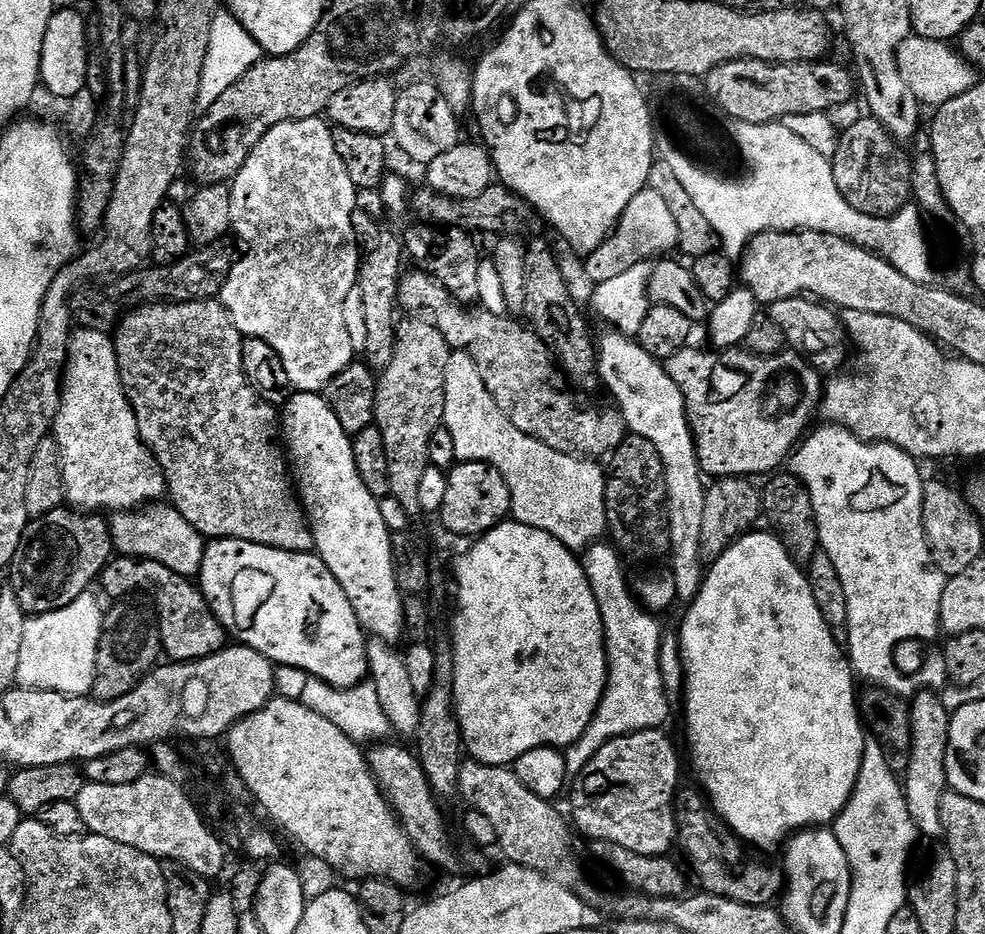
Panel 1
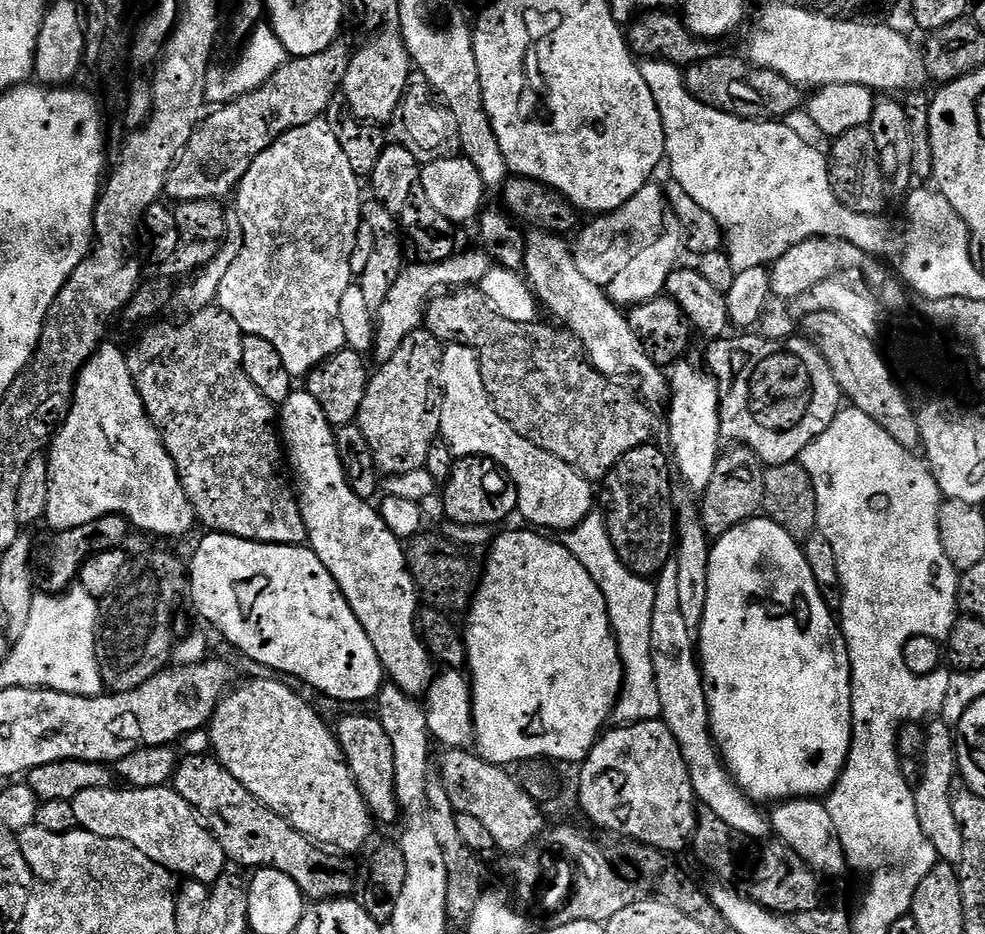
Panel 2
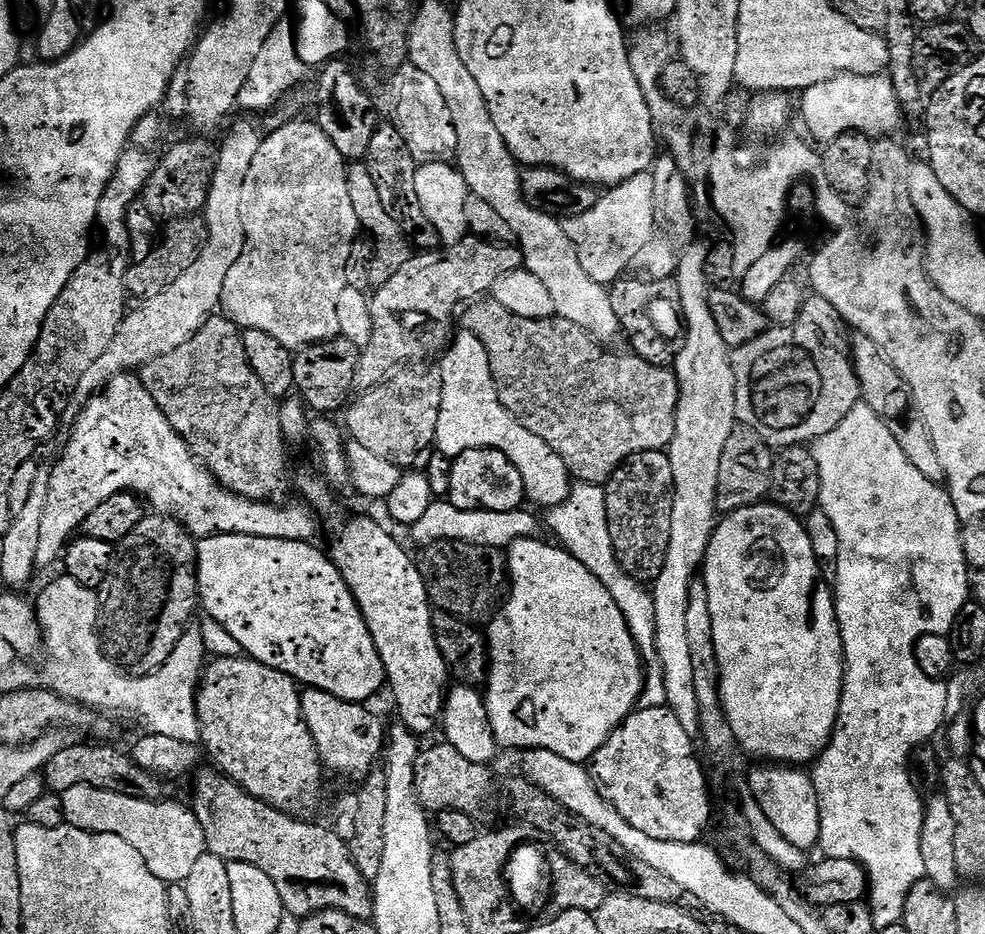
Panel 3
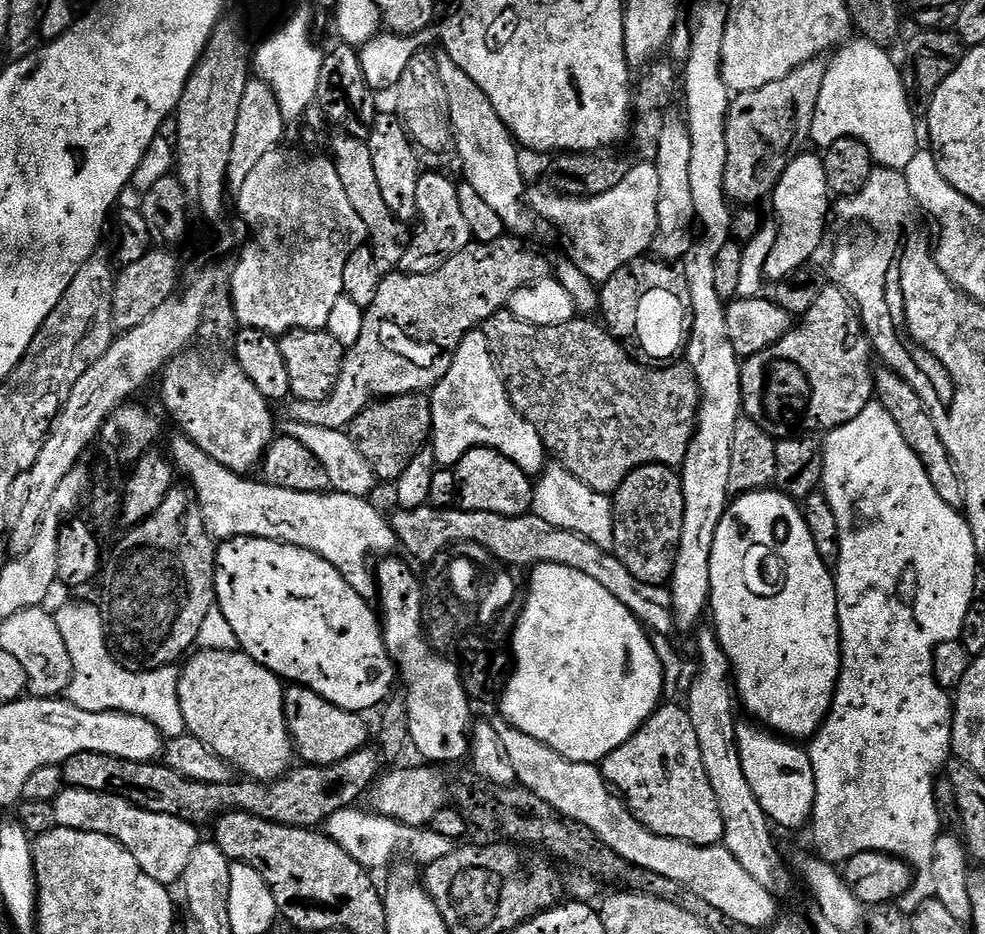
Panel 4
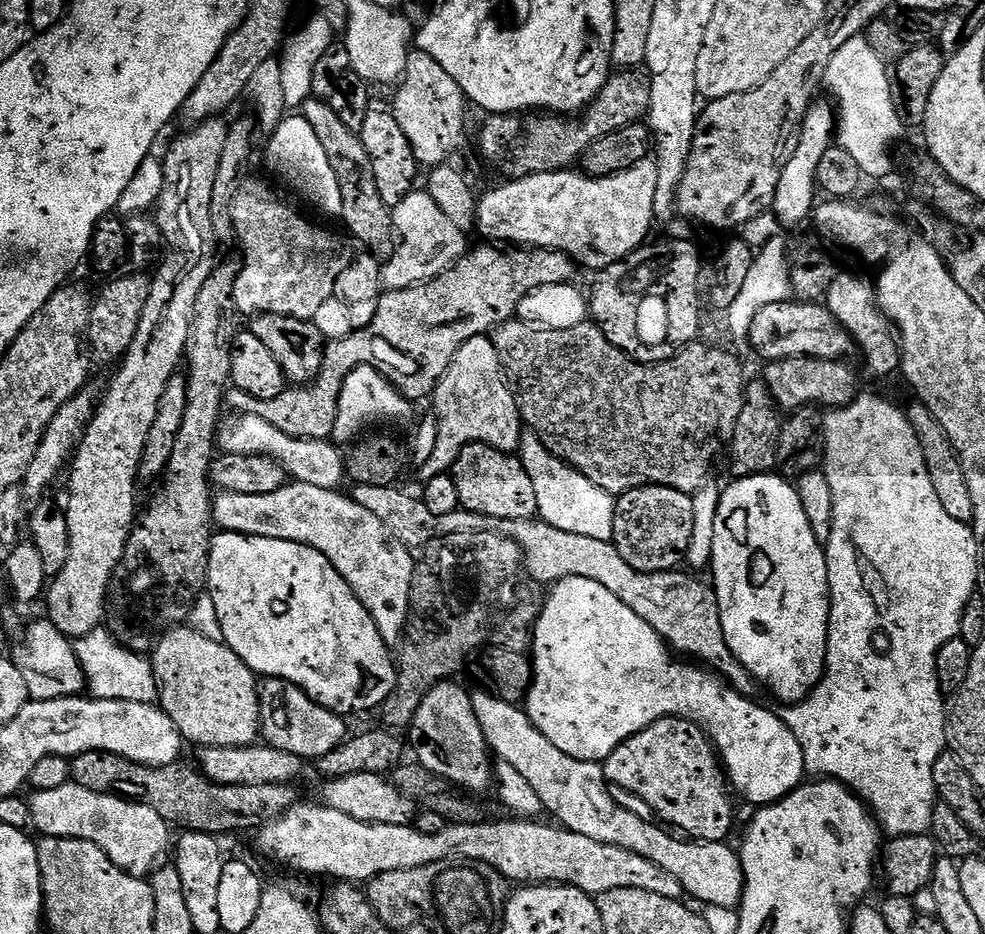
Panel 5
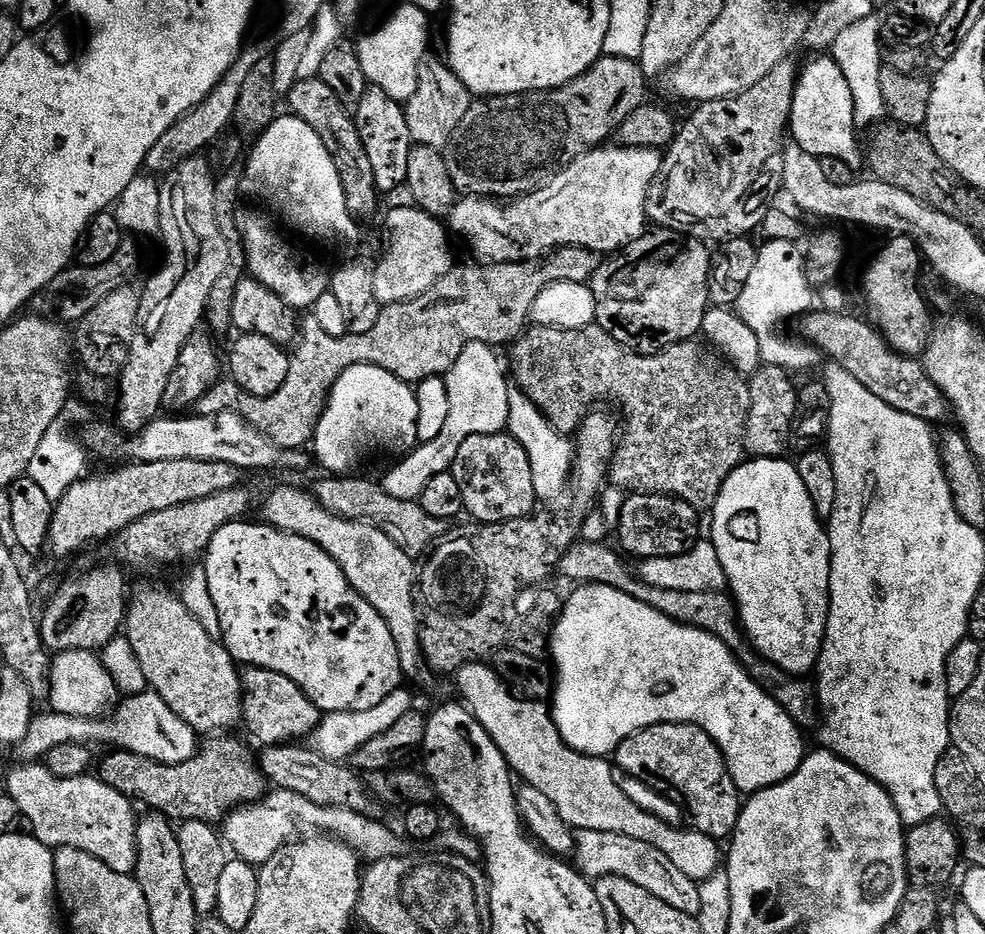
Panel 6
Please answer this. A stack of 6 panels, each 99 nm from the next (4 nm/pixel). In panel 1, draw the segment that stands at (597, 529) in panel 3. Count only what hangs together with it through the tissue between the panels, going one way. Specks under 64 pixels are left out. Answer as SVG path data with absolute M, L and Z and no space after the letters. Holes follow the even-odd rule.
M597 542L583 553L584 573L594 590L598 610L604 623L604 642L608 645L608 681L598 710L602 721L611 727L611 732L641 732L651 728L663 729L668 720L670 697L662 682L662 670L658 666L660 656L660 637L662 629L656 625L657 617L643 607L637 600L633 585L624 577L624 564L621 553L611 543Z

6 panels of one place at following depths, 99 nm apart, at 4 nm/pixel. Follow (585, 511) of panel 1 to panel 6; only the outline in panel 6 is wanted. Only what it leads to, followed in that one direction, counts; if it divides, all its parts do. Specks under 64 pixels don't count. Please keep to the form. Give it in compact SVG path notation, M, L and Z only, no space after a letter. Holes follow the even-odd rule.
M471 344L462 350L462 354L458 354L458 362L454 362L444 380L446 394L450 398L450 414L446 417L446 426L442 426L442 434L438 434L438 438L423 441L399 462L393 463L396 465L382 477L384 489L390 498L419 501L422 490L426 490L426 482L451 469L458 454L458 446L462 446L466 438L507 429L510 380L505 365L503 368L499 358L492 352L495 351L489 345Z

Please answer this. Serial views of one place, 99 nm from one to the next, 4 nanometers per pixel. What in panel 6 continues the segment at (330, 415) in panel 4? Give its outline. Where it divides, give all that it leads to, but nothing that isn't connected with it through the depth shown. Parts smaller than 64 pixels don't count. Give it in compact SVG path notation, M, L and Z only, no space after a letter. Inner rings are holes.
M558 248L547 258L539 260L523 260L520 264L488 264L468 262L465 268L453 266L426 294L402 304L389 304L381 307L378 322L374 322L374 330L366 330L366 334L357 336L345 334L331 336L318 326L318 318L311 314L303 317L300 334L290 356L290 374L286 374L286 382L278 394L269 396L251 396L231 382L217 382L215 386L200 400L199 415L213 416L219 412L237 412L250 426L254 426L271 442L280 448L304 450L313 443L316 427L328 403L334 382L350 366L369 364L378 366L399 380L405 380L410 385L421 384L431 376L447 377L449 370L458 362L458 354L471 344L511 345L520 339L529 327L531 307L534 306L538 294L554 283L588 284L592 275L600 269L601 253L591 252L585 248Z

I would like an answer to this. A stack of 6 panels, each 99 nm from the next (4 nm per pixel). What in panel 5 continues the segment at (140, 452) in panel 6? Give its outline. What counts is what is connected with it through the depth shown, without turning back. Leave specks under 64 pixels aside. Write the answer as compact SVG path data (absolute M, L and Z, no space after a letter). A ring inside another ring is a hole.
M247 414L237 415L237 420L232 420L223 425L218 432L218 448L221 453L230 455L268 455L276 459L287 468L291 479L297 484L309 484L310 486L322 486L333 490L341 487L340 483L346 480L346 456L339 452L337 445L331 439L307 440L306 438L296 438L286 434L278 426L270 426L266 418L249 416Z

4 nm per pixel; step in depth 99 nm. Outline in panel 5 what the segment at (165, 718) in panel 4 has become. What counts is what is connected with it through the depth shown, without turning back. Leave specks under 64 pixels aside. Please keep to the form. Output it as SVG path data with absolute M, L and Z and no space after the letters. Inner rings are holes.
M107 627L95 628L90 634L79 637L74 647L76 656L84 667L87 691L95 699L133 700L143 704L156 704L161 699L160 683L156 680L151 659L125 648Z

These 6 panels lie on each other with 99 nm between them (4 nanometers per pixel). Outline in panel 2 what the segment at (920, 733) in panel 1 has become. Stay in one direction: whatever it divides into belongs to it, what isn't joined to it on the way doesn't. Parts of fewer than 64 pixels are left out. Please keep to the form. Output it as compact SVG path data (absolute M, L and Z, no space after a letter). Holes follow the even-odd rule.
M941 718L933 719L927 725L924 734L924 759L922 763L924 769L920 775L920 781L914 786L918 826L922 826L922 834L926 834L930 846L934 846L937 857L943 863L953 866L959 865L964 843L960 827L952 813L952 785L958 780L956 738L953 725L947 724Z

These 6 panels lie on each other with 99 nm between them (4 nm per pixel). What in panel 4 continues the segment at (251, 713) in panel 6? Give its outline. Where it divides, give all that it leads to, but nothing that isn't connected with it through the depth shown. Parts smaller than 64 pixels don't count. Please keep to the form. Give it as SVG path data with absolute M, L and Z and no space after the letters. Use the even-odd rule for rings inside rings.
M288 686L284 690L284 717L288 723L288 734L292 738L295 755L300 756L305 765L323 766L342 762L359 748L365 747L368 740L368 724L359 712L348 712L334 706L314 690L303 686Z

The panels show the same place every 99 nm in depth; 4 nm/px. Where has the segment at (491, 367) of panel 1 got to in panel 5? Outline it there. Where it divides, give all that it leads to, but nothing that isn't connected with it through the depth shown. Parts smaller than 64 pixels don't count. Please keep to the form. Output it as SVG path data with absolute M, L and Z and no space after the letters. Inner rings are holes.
M513 318L501 324L491 337L491 341L498 350L501 364L504 365L504 375L507 376L512 391L516 393L516 405L520 407L521 421L527 427L528 424L532 427L529 429L540 437L540 441L555 456L560 460L565 460L567 464L579 470L586 478L590 478L590 482L594 482L594 486L602 486L602 490L606 490L617 498L623 492L629 492L638 486L646 486L647 484L661 484L662 486L670 486L674 490L695 494L709 483L711 476L708 475L712 472L712 459L715 458L716 451L720 448L720 440L716 435L721 432L724 438L731 437L738 422L738 414L742 414L746 387L745 365L741 364L739 357L731 351L723 352L722 349L711 348L708 344L693 342L684 345L675 354L669 355L659 362L641 362L609 342L606 334L602 334L602 330L597 328L595 323L585 322L570 329L552 329L528 324L519 318Z

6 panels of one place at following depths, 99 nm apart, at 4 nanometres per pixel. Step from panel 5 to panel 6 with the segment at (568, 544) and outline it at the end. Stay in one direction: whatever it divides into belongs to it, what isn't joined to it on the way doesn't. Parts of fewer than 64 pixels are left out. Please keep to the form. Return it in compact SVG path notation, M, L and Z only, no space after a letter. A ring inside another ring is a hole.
M332 474L328 480L320 480L314 487L317 502L330 514L347 520L363 520L376 525L387 534L395 544L413 558L425 555L437 542L445 539L450 532L447 520L430 518L426 510L415 500L398 500L386 494L383 483L363 480L357 474ZM577 542L573 544L568 553L560 559L559 575L564 575L568 580L576 580L572 582L577 585L605 584L611 588L617 588L642 602L646 602L654 610L666 614L666 618L714 634L731 652L736 653L741 666L748 671L750 678L754 678L754 682L762 688L765 694L774 698L774 702L778 702L778 706L782 706L782 710L786 710L786 714L790 714L792 721L801 730L817 727L818 716L814 711L813 685L807 679L799 676L789 676L787 672L784 672L778 666L774 666L762 653L757 652L748 643L744 635L744 629L740 626L740 613L736 611L736 602L731 595L724 592L690 594L680 590L652 588L633 573L632 577L628 573L627 566L620 561L621 553L619 551L616 551L617 553L611 552L606 545L607 543L604 542ZM425 551L425 552L424 552ZM424 552L424 553L423 553ZM421 555L421 556L420 556ZM420 556L420 557L419 557ZM812 708L814 713L812 713Z

